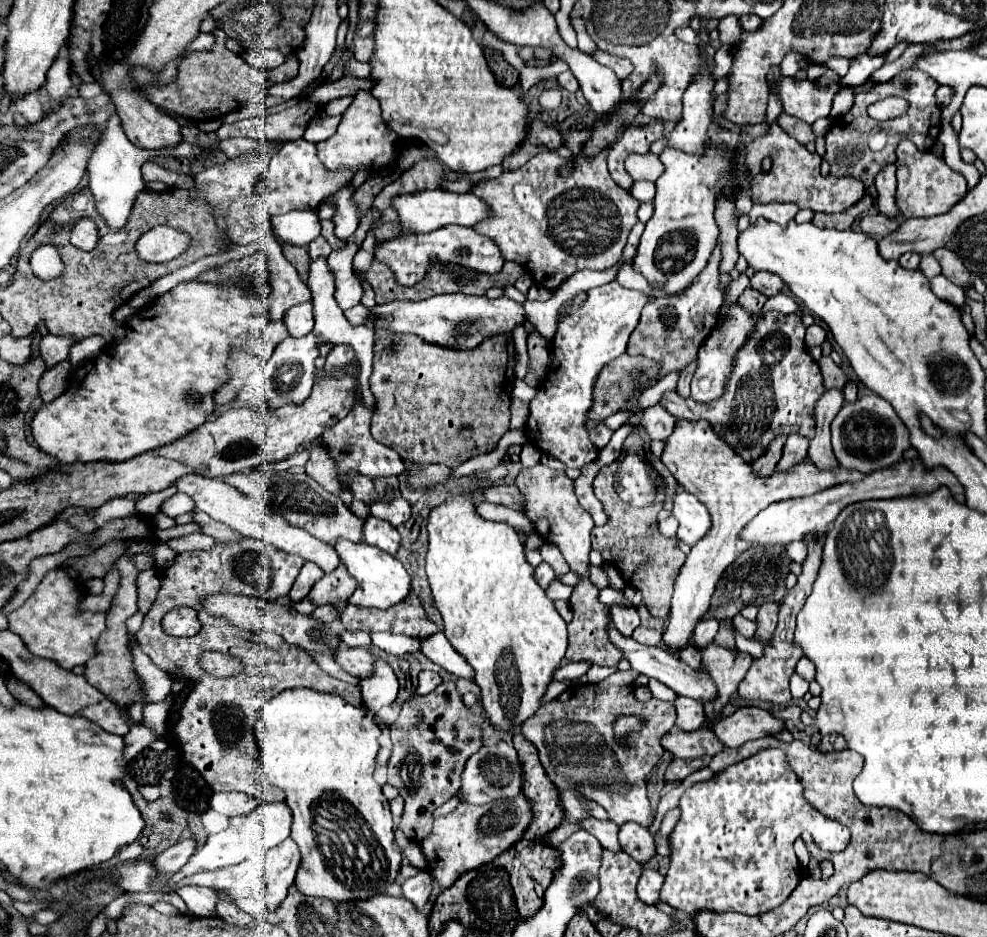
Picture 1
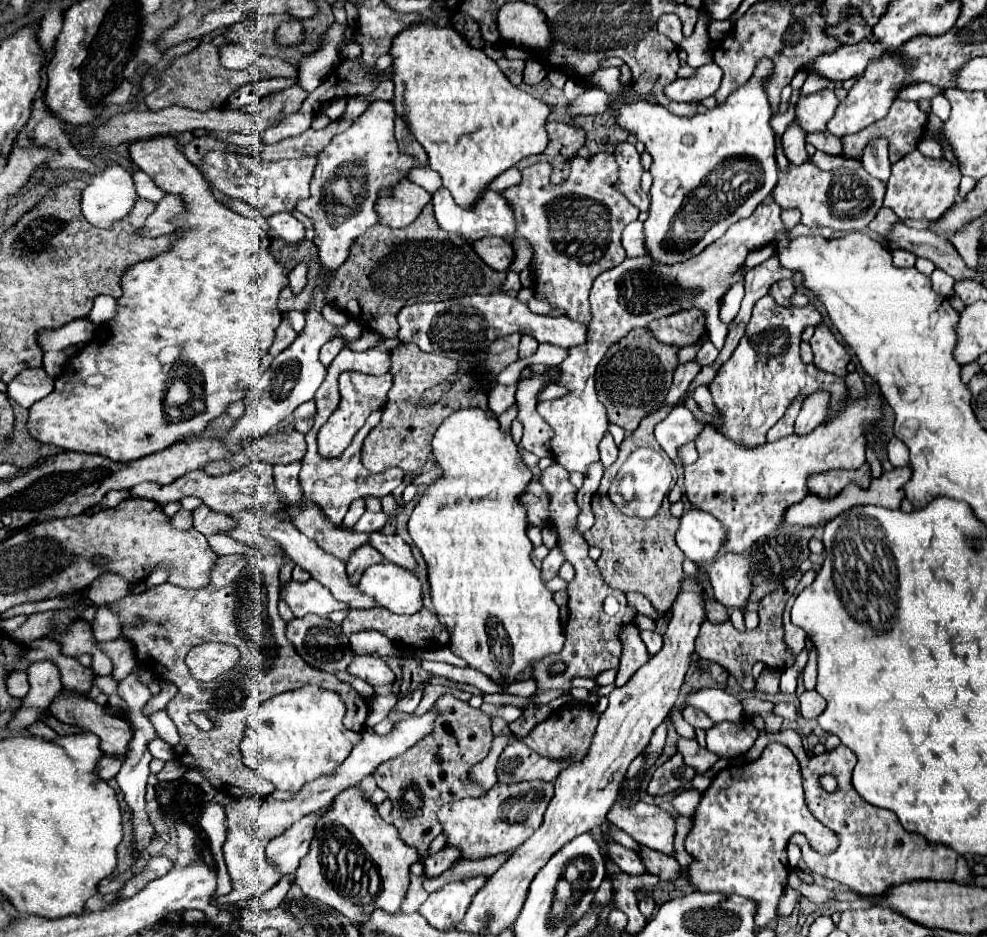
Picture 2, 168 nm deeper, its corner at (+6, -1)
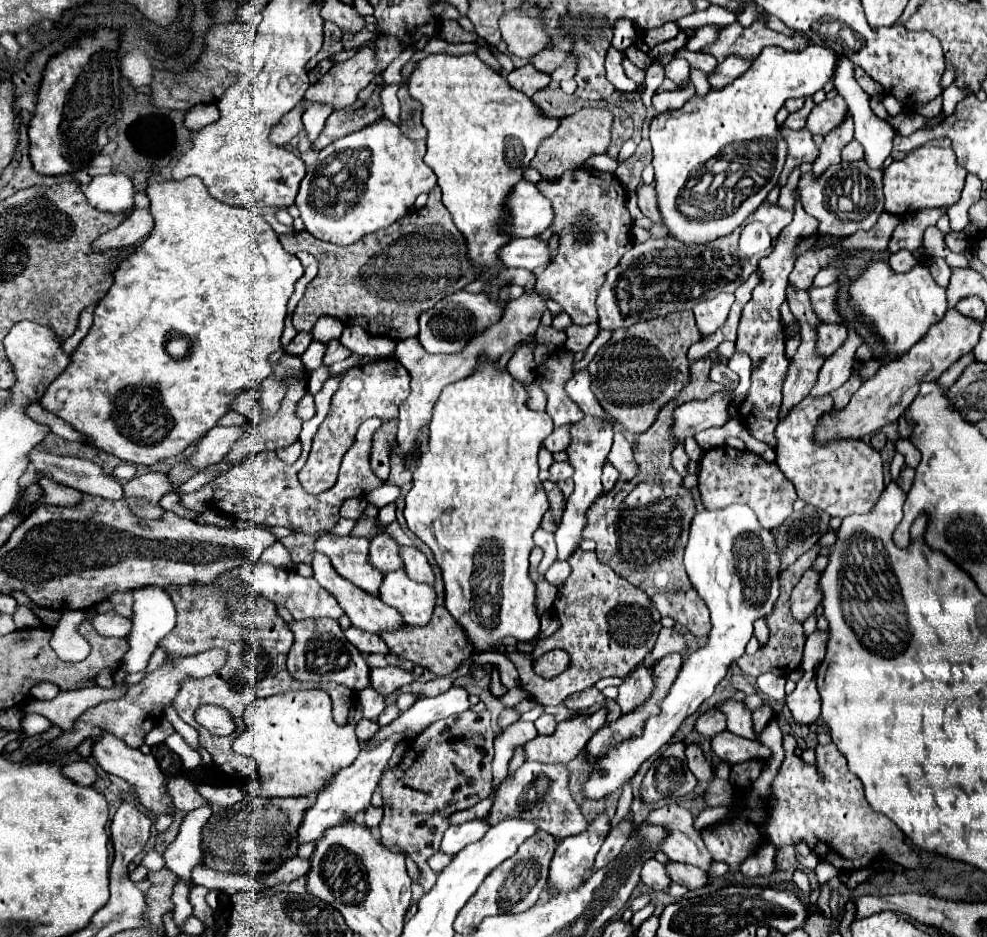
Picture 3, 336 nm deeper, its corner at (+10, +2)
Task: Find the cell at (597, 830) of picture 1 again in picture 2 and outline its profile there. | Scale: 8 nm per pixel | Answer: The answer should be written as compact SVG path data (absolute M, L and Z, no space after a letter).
M607 842L607 852L609 852L609 858L625 872L625 874L647 874L647 868L641 860L639 854L623 848L621 844L611 844Z

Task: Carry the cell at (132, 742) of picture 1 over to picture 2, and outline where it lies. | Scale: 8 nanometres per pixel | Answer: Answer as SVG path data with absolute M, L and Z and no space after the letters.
M101 758L97 762L97 776L101 780L109 780L117 774L119 768L121 768L121 762L117 762L117 758Z

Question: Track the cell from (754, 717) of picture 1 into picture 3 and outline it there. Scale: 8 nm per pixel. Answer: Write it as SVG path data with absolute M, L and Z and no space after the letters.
M723 731L721 735L715 735L711 739L711 749L719 759L723 759L731 765L743 763L743 761L749 761L749 759L757 759L757 757L759 759L767 757L765 755L767 751L765 751L763 745L759 745L751 739L741 739L739 735L733 735L729 731Z

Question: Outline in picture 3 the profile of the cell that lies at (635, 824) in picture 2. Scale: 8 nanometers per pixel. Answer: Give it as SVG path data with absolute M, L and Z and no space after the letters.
M677 803L655 807L641 821L641 825L637 825L637 829L647 825L659 825L669 831L669 835L665 835L665 843L661 843L661 851L671 861L689 863L703 871L709 869L709 863L713 859L705 849L701 835L693 829L693 815L689 813L689 809Z

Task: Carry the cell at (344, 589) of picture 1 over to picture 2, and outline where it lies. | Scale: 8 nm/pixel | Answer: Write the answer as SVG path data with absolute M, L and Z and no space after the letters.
M369 544L361 546L361 550L355 550L355 554L349 558L347 562L347 574L349 574L349 580L359 584L365 568L369 568L369 564L377 564L377 562L383 562L383 556Z

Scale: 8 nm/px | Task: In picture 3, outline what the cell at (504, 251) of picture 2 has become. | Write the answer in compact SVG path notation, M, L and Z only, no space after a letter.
M513 237L507 245L499 251L499 261L503 267L523 267L523 269L543 269L551 261L551 253L547 251L547 243L535 237L523 239Z

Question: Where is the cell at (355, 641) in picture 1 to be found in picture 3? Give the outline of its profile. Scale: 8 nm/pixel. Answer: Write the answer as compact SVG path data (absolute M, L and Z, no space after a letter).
M349 627L345 631L345 637L363 653L389 653L389 647L385 645L385 641L377 635L377 633L369 633L369 631L361 631L357 627Z

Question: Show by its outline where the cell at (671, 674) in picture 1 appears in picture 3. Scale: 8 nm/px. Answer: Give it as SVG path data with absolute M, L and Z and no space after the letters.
M727 699L727 701L717 703L715 709L725 715L727 731L741 735L741 737L747 737L747 739L755 739L753 729L751 729L751 711L741 701Z

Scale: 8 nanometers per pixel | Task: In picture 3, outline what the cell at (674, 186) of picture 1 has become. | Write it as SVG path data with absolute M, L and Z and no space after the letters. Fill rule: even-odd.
M809 45L803 51L783 51L781 47L765 47L761 55L753 61L745 75L737 77L723 89L713 89L705 97L693 97L677 111L659 113L651 121L651 145L653 145L653 169L655 169L655 191L659 201L659 213L667 233L679 239L681 243L707 243L721 235L733 233L745 219L765 201L769 191L777 185L779 173L785 161L785 141L779 135L775 115L783 107L783 103L791 97L813 95L827 81L833 79L833 71L837 67L837 59L841 55L819 47ZM731 143L743 143L745 157L753 171L763 169L767 173L767 181L761 189L749 195L741 207L737 207L729 217L698 221L687 219L677 209L677 195L685 181L701 169L709 159L717 157L719 151Z

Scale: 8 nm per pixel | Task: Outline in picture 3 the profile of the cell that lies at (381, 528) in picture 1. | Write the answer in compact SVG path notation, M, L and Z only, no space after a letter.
M399 545L399 555L401 555L401 561L403 561L405 573L407 573L413 581L433 585L433 571L431 571L431 567L429 567L429 563L427 563L427 557L425 557L419 549Z

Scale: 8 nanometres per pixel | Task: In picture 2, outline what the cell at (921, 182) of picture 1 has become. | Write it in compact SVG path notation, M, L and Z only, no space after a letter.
M913 150L899 162L891 166L891 178L887 180L887 194L885 194L885 206L891 208L899 220L919 220L927 218L931 222L937 222L949 208L955 206L959 200L959 182L961 172L957 164L947 162L941 158L929 158L923 156L919 150Z

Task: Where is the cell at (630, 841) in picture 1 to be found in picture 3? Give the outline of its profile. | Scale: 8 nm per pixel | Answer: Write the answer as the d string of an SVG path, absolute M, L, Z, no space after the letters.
M667 861L665 869L669 871L669 877L673 883L685 885L687 889L699 889L699 887L707 885L707 881L709 881L707 873L701 871L699 867L693 867L693 865L681 865L681 863Z

